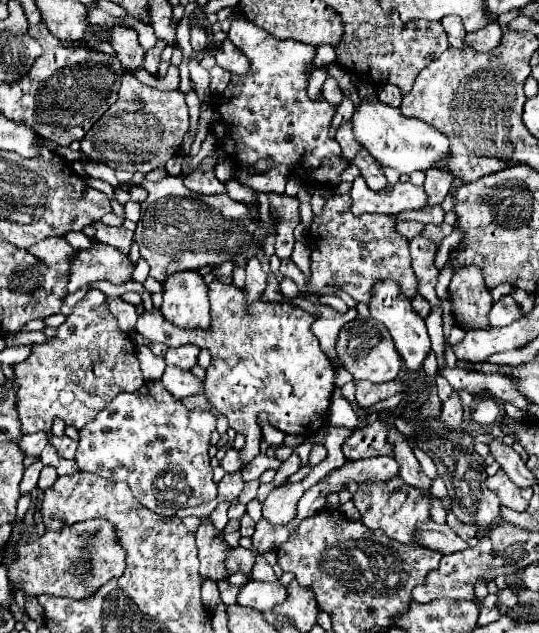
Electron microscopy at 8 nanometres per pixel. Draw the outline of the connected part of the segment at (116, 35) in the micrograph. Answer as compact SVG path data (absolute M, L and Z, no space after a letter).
M113 26L113 48L125 72L143 68L145 50L137 40L137 32L129 26Z

